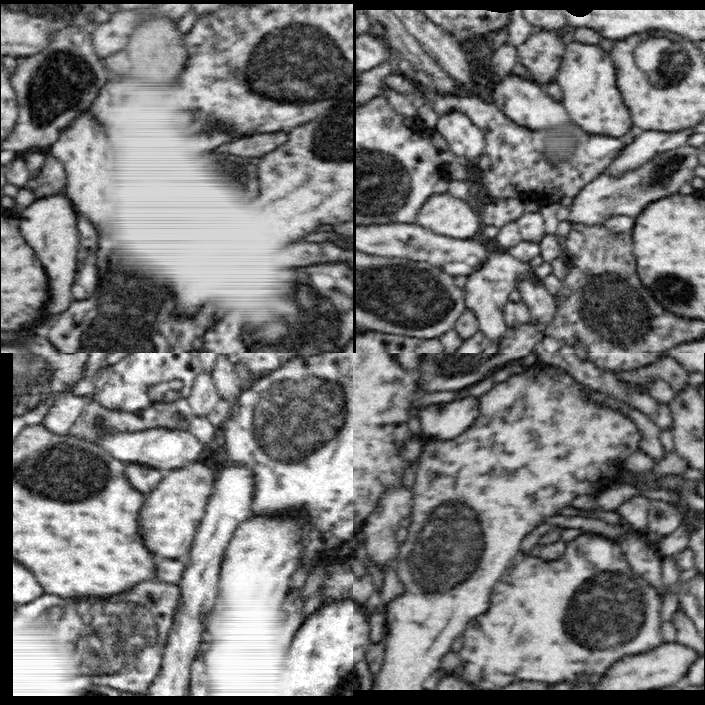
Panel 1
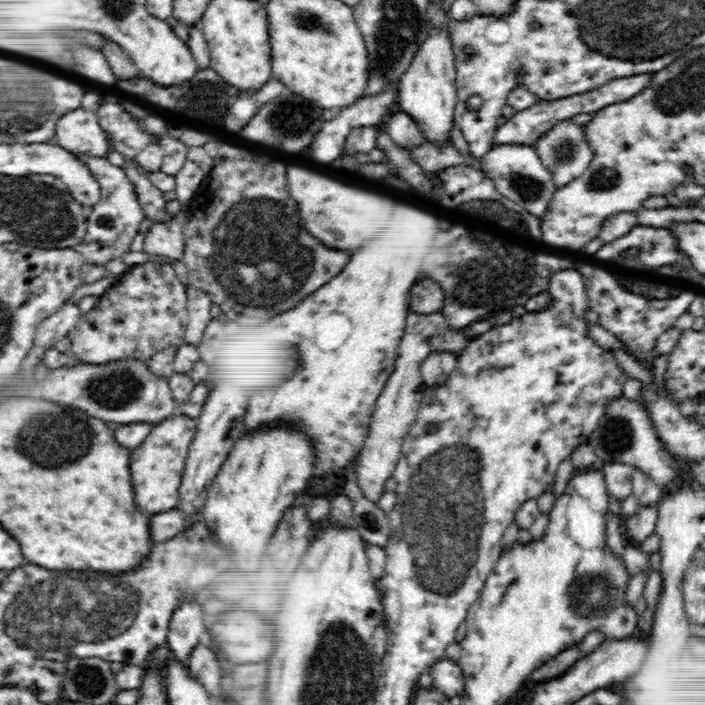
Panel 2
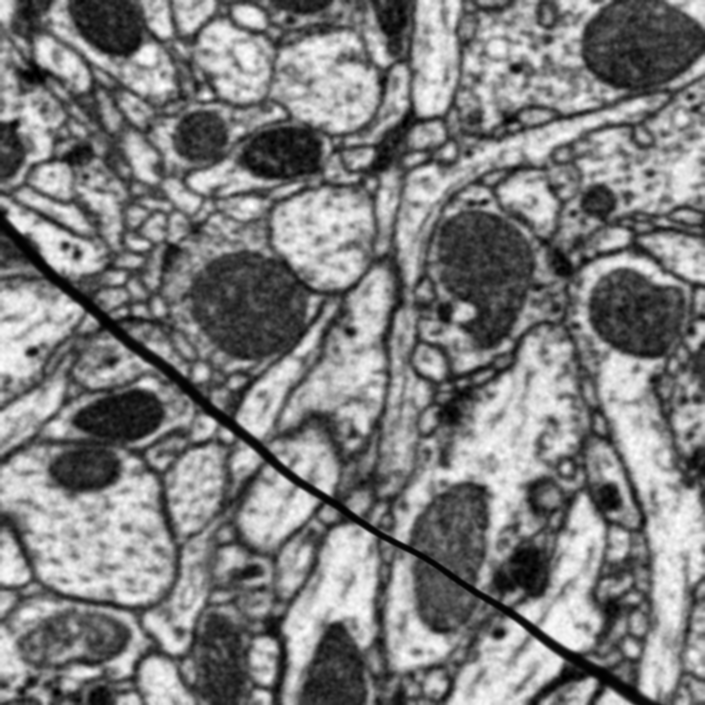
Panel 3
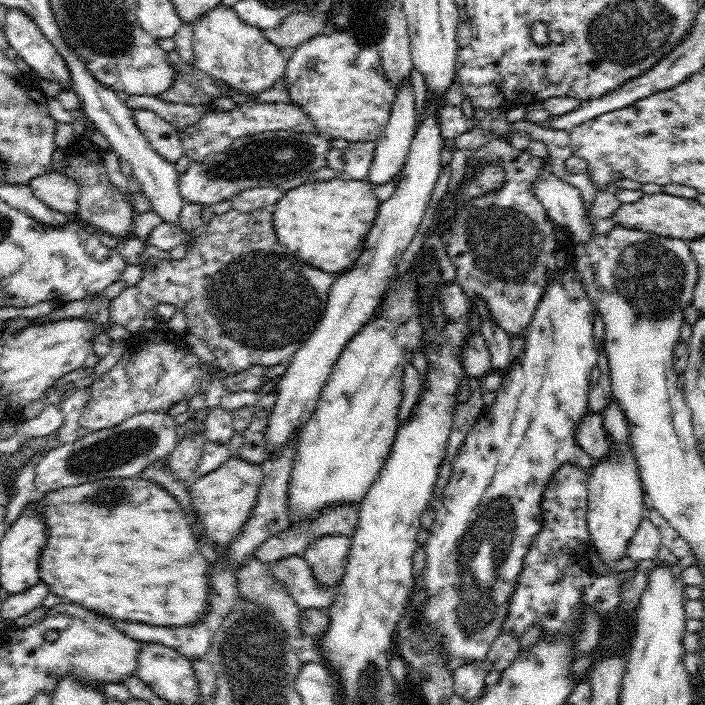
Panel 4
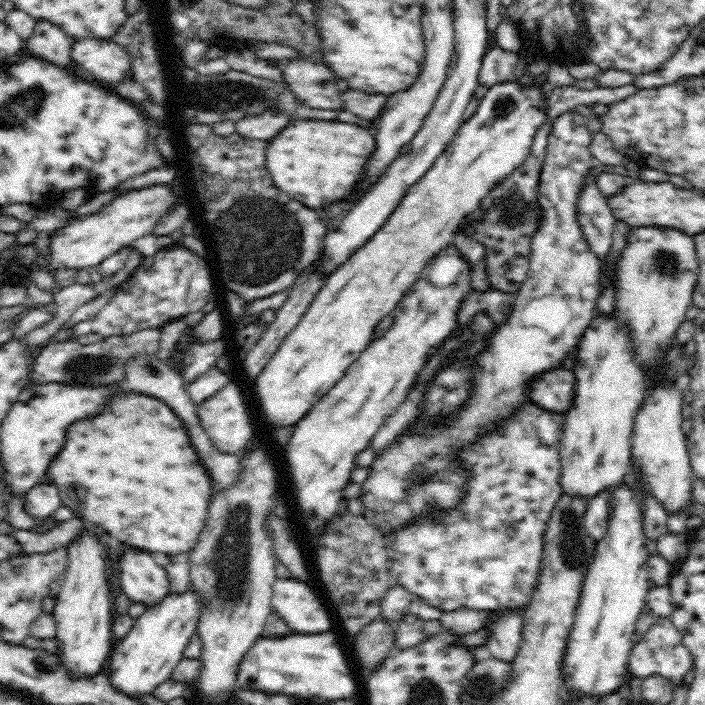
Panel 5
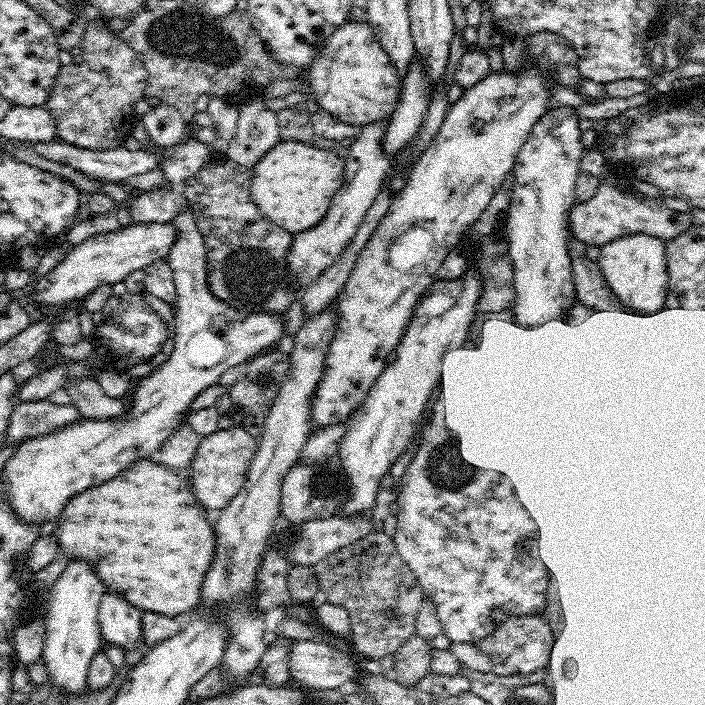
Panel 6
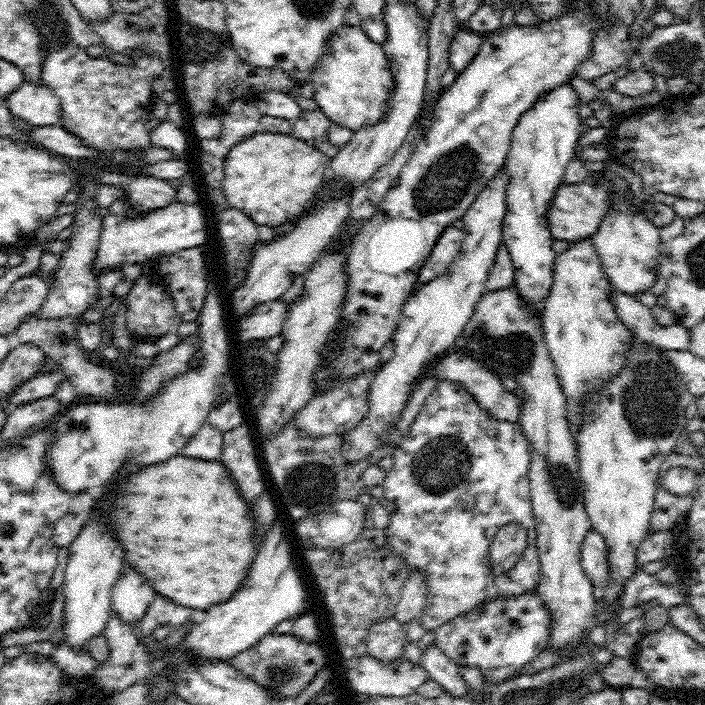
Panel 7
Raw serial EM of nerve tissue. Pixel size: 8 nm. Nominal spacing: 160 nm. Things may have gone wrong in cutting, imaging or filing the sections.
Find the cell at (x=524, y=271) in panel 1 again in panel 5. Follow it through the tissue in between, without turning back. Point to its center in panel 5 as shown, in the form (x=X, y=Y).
(x=49, y=42)

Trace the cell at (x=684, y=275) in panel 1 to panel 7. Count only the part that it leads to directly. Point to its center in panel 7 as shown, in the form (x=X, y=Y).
(x=274, y=177)

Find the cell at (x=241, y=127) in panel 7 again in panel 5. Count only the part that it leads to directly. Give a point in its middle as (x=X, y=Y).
(x=262, y=128)

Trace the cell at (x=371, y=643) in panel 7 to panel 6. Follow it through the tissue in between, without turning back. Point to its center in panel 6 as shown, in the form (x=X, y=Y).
(x=412, y=662)

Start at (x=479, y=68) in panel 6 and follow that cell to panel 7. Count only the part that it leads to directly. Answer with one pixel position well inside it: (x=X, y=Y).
(x=466, y=45)

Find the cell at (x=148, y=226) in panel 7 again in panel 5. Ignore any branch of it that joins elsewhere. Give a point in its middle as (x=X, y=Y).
(x=86, y=243)

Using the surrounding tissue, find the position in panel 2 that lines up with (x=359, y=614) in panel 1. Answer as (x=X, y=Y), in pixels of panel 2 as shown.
(x=364, y=602)

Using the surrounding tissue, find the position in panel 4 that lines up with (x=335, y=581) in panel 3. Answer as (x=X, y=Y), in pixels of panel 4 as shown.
(x=366, y=608)

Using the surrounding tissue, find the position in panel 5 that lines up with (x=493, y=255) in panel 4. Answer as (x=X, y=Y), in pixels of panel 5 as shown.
(x=497, y=226)

